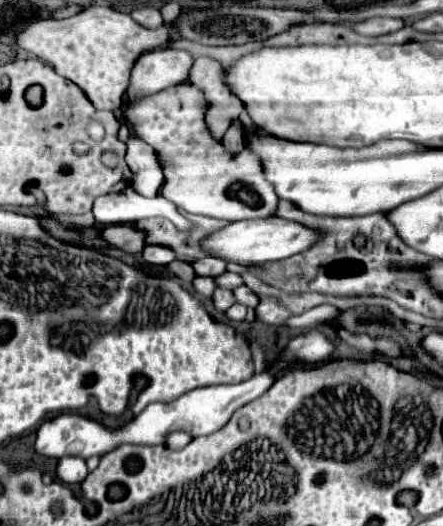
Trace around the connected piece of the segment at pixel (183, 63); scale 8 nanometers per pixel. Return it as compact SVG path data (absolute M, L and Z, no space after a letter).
M160 48L140 56L132 70L128 96L146 96L188 80L194 58L186 50Z

